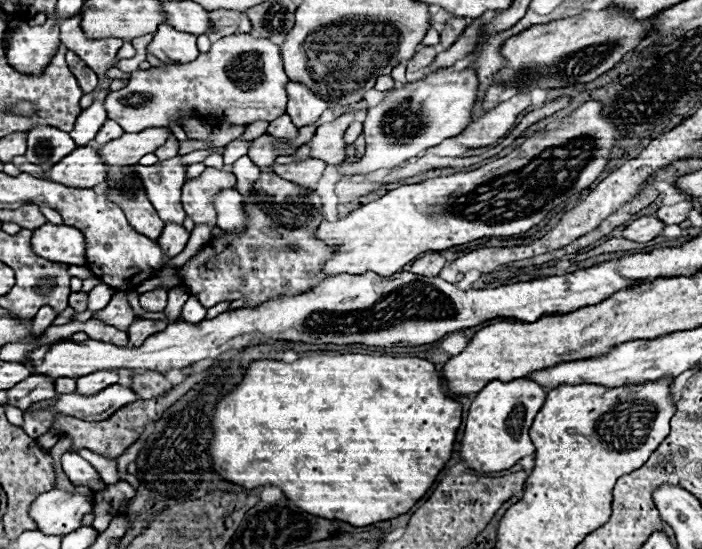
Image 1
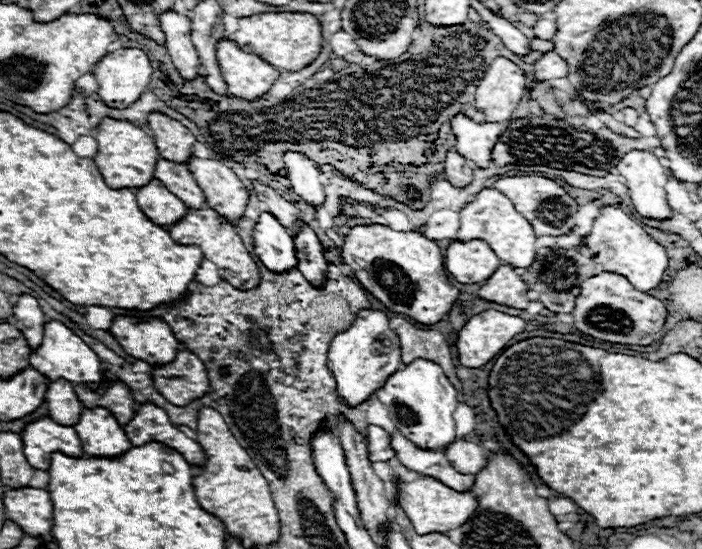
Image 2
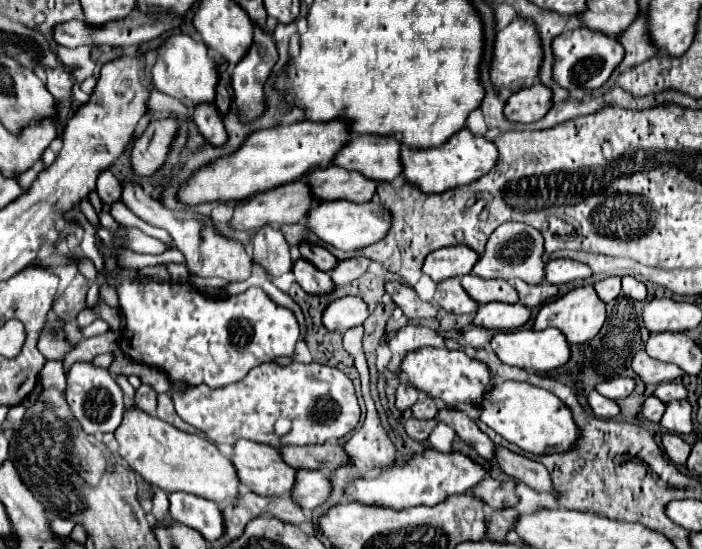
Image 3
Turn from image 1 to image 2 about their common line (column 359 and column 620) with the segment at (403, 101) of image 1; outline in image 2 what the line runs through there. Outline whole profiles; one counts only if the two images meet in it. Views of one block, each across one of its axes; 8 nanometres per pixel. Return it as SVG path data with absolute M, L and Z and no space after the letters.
M632 150L620 158L616 168L626 178L634 210L640 216L654 220L668 220L672 216L664 190L668 172L652 152Z

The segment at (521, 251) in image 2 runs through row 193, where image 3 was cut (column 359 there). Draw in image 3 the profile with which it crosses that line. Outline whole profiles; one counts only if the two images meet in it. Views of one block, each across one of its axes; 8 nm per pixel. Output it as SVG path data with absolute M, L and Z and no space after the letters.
M434 448L424 450L422 454L414 454L404 466L392 466L384 470L374 480L356 480L354 482L354 494L352 500L364 502L364 504L380 504L384 508L412 508L412 506L436 506L444 498L452 494L464 494L470 488L474 488L482 478L486 476L486 468L472 462L468 456L460 452L442 454Z

